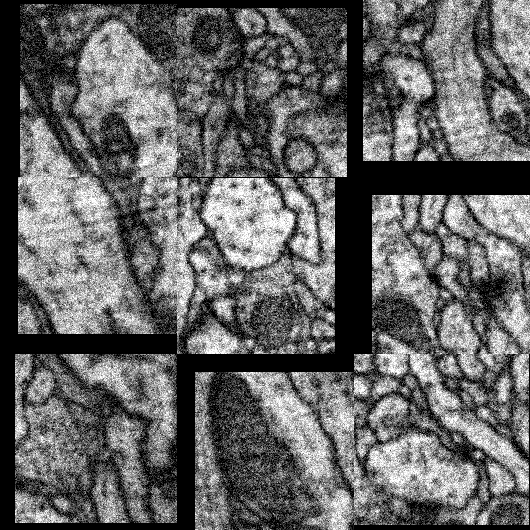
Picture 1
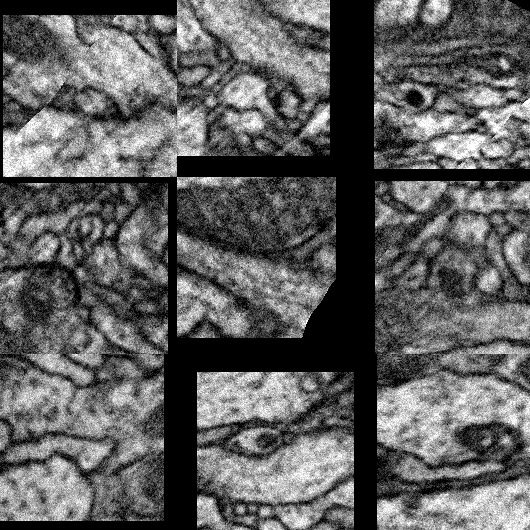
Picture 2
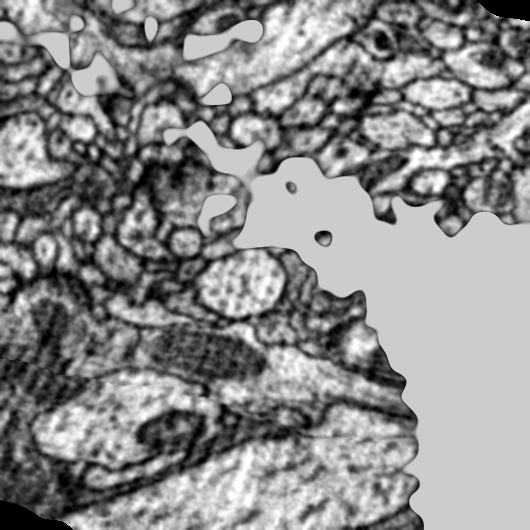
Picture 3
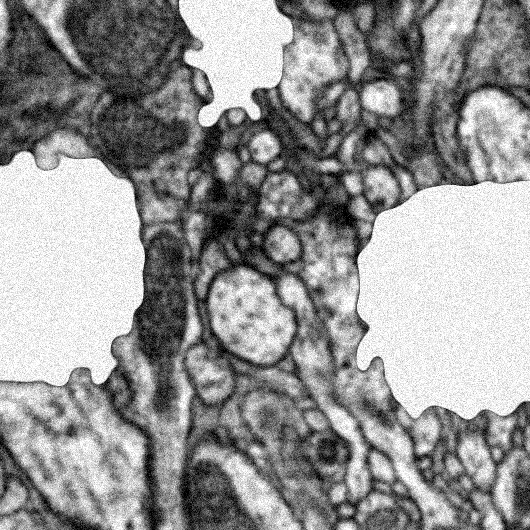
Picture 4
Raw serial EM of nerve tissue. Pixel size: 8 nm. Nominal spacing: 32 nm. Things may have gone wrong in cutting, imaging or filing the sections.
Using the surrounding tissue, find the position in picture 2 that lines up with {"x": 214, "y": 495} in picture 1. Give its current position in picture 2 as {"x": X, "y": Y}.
{"x": 267, "y": 276}

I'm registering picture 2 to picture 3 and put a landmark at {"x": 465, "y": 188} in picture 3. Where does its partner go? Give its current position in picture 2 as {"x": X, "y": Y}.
{"x": 505, "y": 241}

